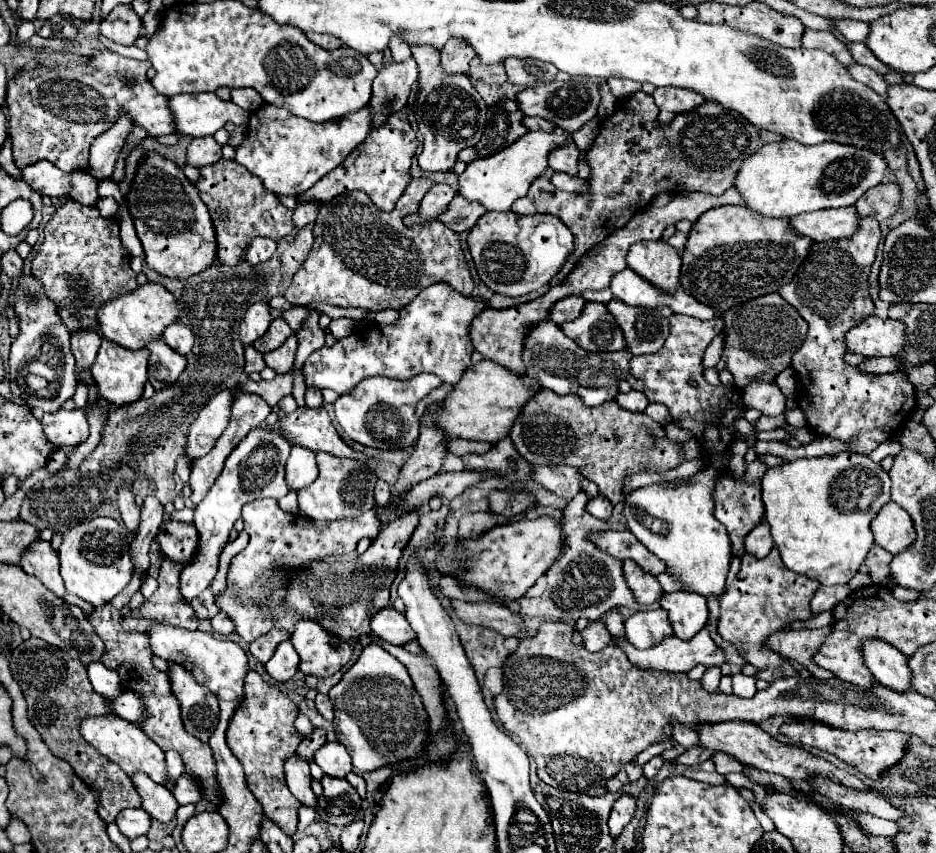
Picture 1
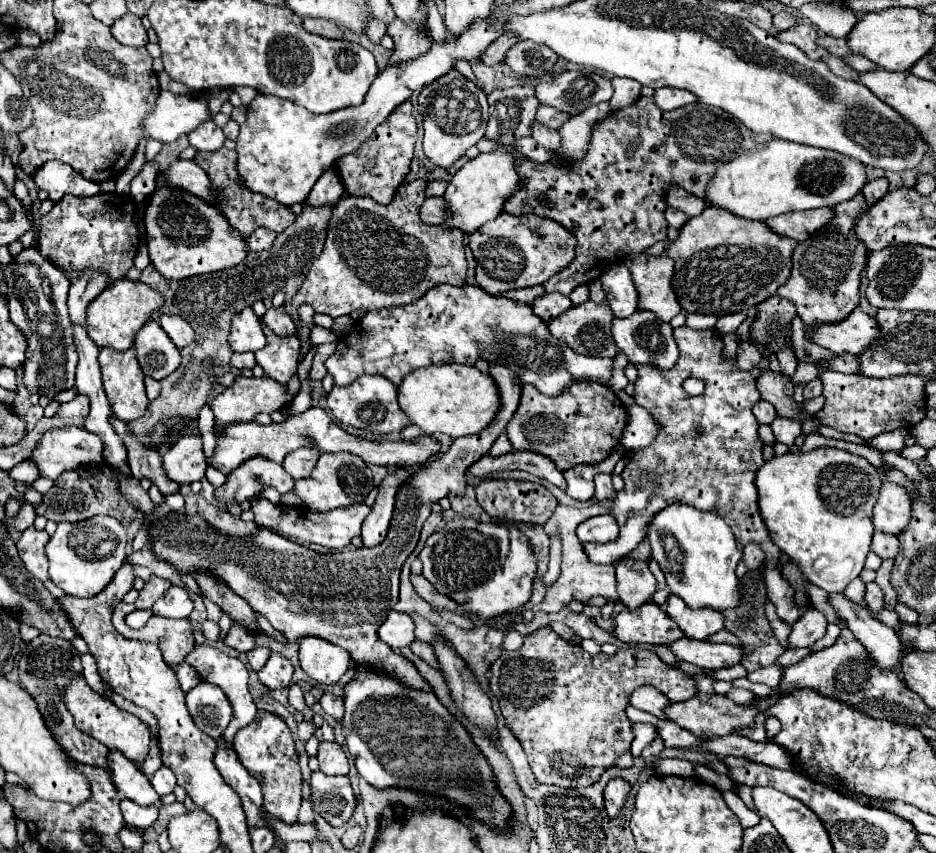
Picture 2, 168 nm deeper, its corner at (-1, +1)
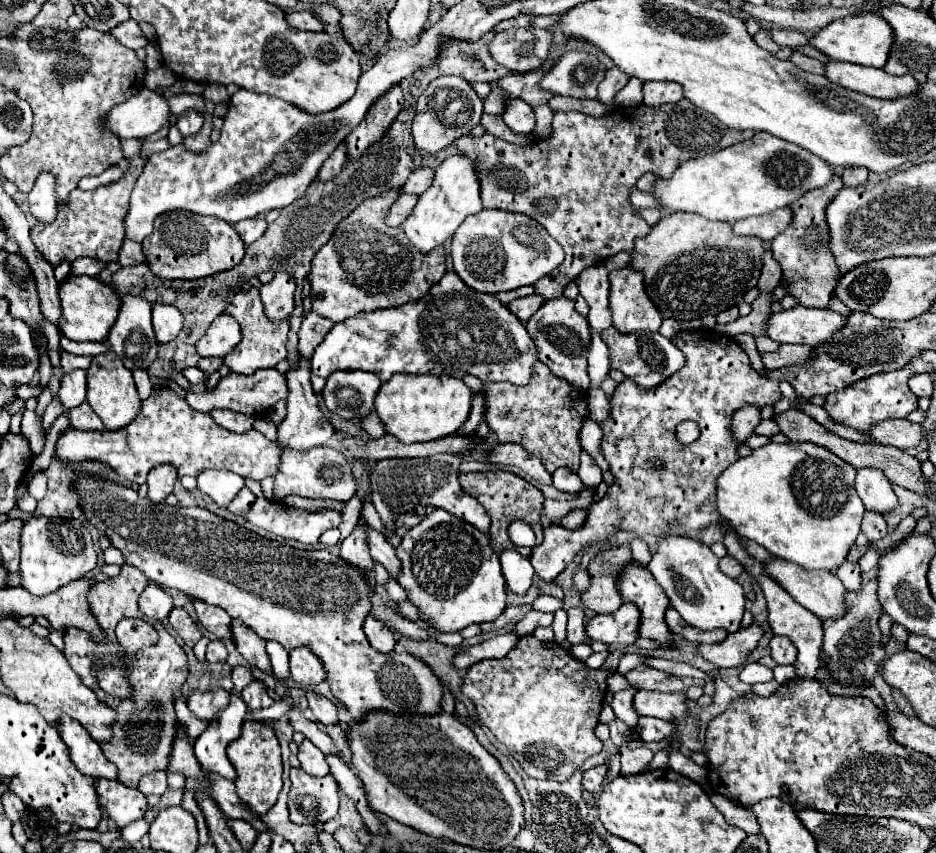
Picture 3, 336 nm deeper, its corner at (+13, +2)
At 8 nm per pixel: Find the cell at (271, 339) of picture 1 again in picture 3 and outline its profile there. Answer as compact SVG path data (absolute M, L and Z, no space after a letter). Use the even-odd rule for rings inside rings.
M286 271L274 273L274 279L260 287L260 297L266 315L270 315L270 319L288 317L294 309L294 291L296 291L296 281L290 273Z

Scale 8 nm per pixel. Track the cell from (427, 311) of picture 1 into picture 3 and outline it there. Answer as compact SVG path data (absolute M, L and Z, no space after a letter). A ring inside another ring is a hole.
M448 271L418 301L336 323L310 363L318 377L328 377L336 369L364 369L376 373L382 381L388 381L392 373L432 373L458 379L474 375L482 381L526 385L536 359L536 347L526 327L498 299L472 291L454 271Z

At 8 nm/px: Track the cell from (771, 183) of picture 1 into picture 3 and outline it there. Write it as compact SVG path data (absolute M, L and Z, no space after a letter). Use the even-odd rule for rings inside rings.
M756 133L752 139L712 155L680 163L668 179L656 177L654 199L662 211L698 213L710 221L734 223L738 219L766 215L780 207L788 207L806 191L824 187L832 175L832 167L810 151L770 133Z

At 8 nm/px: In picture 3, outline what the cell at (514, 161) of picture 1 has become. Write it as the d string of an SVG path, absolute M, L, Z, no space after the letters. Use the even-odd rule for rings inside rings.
M452 155L444 159L436 167L436 177L430 189L426 189L420 197L418 203L414 205L412 213L408 219L400 225L410 243L420 251L420 253L430 253L434 247L442 245L446 239L450 239L456 231L456 227L468 217L482 211L482 201L480 201L480 183L476 177L476 171L470 163L470 159L462 155Z

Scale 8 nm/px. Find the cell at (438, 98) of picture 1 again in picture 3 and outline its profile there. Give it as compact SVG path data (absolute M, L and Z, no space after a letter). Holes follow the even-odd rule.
M456 75L438 77L418 99L418 107L412 123L412 135L416 147L428 153L436 153L452 145L454 139L470 133L480 123L480 115L482 115L482 99L476 95L472 85L464 77L456 77Z

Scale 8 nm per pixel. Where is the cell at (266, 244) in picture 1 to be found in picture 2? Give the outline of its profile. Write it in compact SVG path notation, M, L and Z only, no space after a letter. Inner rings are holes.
M258 228L258 230L252 232L252 236L248 238L248 248L250 248L250 250L266 250L266 248L272 248L274 238L276 238L276 234L274 234L272 230Z

